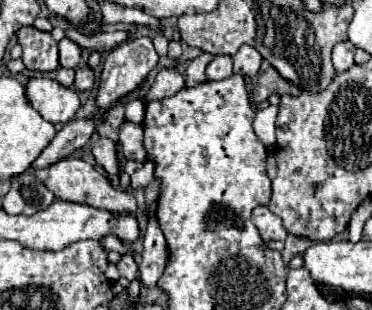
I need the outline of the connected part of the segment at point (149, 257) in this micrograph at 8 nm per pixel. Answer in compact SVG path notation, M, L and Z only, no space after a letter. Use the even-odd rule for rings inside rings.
M156 215L148 219L148 229L144 233L144 251L142 251L142 265L140 265L140 281L146 287L154 287L166 267L168 261L168 245L166 237L158 225Z

